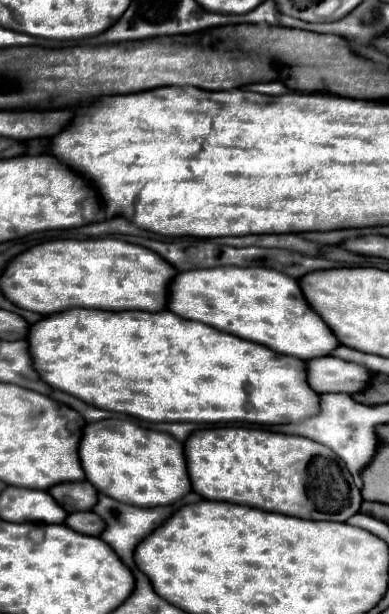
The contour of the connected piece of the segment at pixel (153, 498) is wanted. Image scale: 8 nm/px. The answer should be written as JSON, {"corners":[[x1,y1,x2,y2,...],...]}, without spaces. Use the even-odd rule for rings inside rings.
{"corners":[[110,418,88,424,78,454,86,478,96,486,96,490,110,498,118,498,118,502,124,504,140,508,168,506,192,490,184,446,166,432,148,430,128,420]]}

